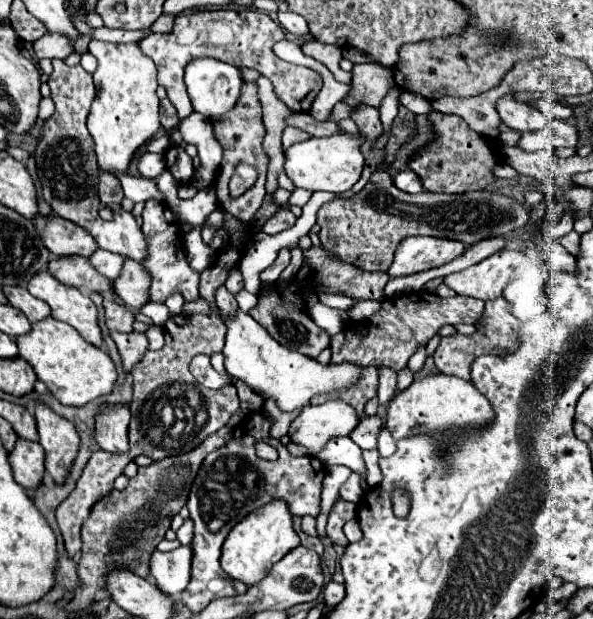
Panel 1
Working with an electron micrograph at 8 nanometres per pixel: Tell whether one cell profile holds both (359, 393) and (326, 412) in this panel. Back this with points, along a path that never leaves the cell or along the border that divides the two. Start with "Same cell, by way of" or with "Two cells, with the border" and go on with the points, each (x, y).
Two cells, with the border (311, 403), (318, 405), (330, 401), (333, 397), (337, 396), (349, 403), (349, 405), (352, 405), (355, 411), (362, 416)

